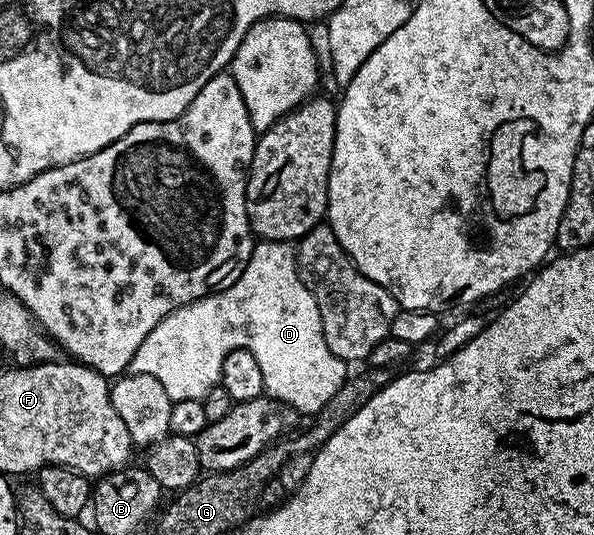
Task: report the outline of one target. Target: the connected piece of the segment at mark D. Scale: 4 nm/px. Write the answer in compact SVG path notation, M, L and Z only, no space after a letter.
M256 241L251 247L251 255L241 272L241 276L237 276L237 280L233 284L229 284L227 290L216 290L214 294L207 294L203 298L198 298L195 302L190 302L187 306L177 308L172 314L165 316L161 320L161 324L157 324L157 328L153 328L153 332L149 332L149 336L145 336L145 340L141 340L141 348L137 348L129 370L133 374L148 374L159 380L174 403L184 402L185 400L202 400L214 386L219 385L221 364L225 360L225 356L234 350L253 352L253 356L257 356L257 364L261 364L261 376L265 376L264 391L270 397L276 398L278 402L284 402L287 406L292 406L300 415L309 414L309 416L315 416L323 405L329 403L333 394L348 379L348 363L342 362L337 356L333 356L333 352L329 352L329 344L325 344L325 336L321 328L321 312L317 308L317 300L313 296L313 292L309 292L309 288L305 288L305 284L301 280L299 269L295 263L295 246L292 243Z

